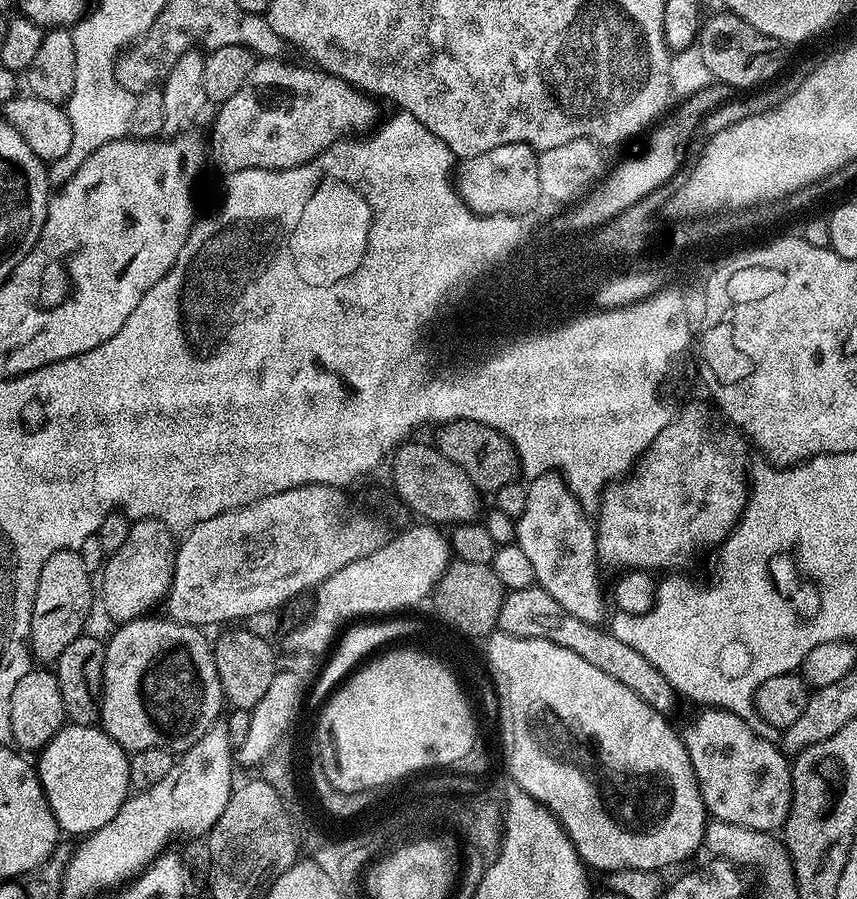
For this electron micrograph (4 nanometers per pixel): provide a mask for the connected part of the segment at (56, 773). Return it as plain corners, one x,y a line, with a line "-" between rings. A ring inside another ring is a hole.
69,723
39,753
40,784
61,833
83,838
97,832
130,795
129,753
99,726

